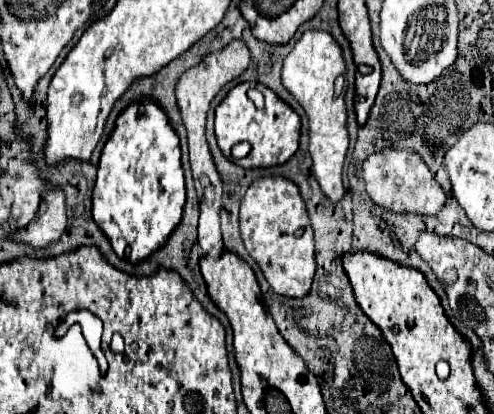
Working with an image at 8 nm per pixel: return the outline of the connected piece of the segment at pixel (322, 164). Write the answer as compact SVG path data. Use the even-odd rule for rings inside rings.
M307 30L295 48L283 60L281 80L291 96L305 108L309 118L309 152L313 160L313 176L317 178L321 192L331 202L341 202L343 184L341 168L345 162L349 134L347 134L347 106L345 106L345 84L339 86L339 80L345 76L345 62L339 44L329 32Z

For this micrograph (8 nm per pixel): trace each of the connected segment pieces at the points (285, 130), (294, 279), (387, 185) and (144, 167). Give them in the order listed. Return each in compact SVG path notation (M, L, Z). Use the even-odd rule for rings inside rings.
M243 82L237 84L225 98L223 102L217 106L215 110L215 136L217 136L217 144L221 148L221 152L233 160L237 166L243 168L267 168L267 166L277 166L277 164L285 164L299 148L299 130L301 130L301 120L299 116L293 112L293 108L289 104L285 104L279 96L275 96L273 90L269 90L263 84L257 84L257 88L261 90L261 94L265 96L265 108L259 110L255 108L255 104L247 98L247 90L253 88L253 82ZM237 142L251 142L253 150L249 156L235 160L231 156L231 146Z
M281 176L257 178L241 200L239 228L247 252L259 264L273 292L287 298L303 298L309 294L315 276L313 228L299 188L291 180Z
M383 150L379 154L371 154L363 162L363 180L371 200L377 206L397 214L435 216L443 208L443 202L447 198L441 186L433 180L433 174L421 160L421 156L409 150Z
M135 102L119 118L105 144L91 196L91 214L115 254L131 264L147 260L159 250L181 222L185 178L179 138L153 102Z

